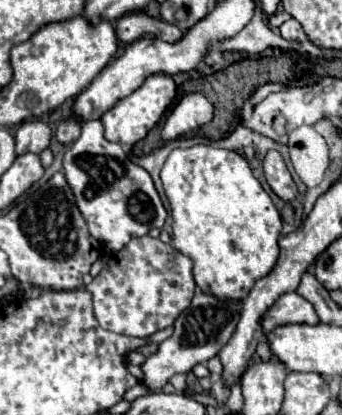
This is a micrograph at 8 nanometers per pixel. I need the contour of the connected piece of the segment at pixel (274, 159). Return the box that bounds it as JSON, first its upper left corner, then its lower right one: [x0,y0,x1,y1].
[263,149,297,201]

